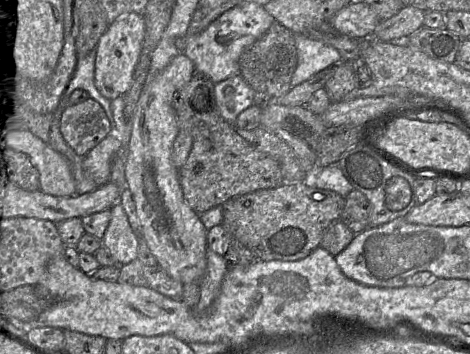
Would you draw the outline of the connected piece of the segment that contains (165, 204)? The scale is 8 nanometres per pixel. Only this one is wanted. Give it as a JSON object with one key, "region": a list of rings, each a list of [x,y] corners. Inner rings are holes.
{"region":[[[180,52],[145,86],[132,116],[132,133],[125,166],[127,187],[136,205],[142,238],[156,257],[158,265],[182,284],[198,283],[207,267],[208,230],[199,214],[184,200],[179,169],[171,160],[173,144],[180,133],[173,99],[195,73],[194,63]]]}

